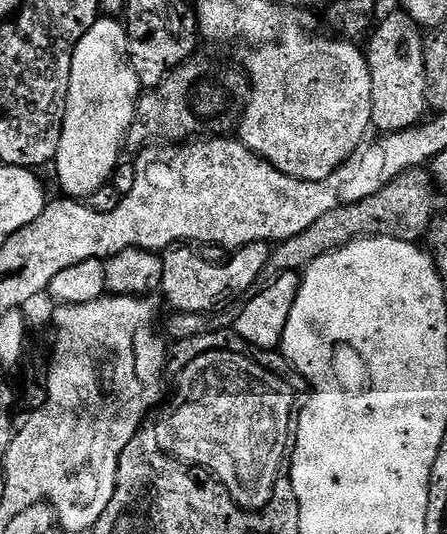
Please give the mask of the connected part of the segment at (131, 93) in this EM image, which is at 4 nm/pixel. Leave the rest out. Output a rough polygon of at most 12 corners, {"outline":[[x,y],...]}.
{"outline":[[126,27],[76,44],[60,148],[65,197],[120,165],[140,97]]}

